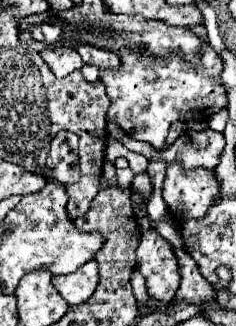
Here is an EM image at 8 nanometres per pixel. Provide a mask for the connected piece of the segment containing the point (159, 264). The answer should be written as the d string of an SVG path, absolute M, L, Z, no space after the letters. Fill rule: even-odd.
M144 231L136 255L138 269L146 275L148 295L162 303L170 303L180 287L180 271L172 247L168 247L156 231Z

